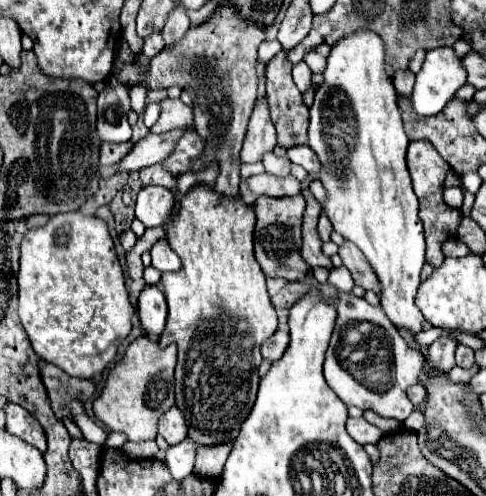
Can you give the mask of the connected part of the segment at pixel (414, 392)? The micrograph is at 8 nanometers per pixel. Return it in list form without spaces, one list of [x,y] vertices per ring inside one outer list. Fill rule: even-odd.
[[[423,384],[411,386],[411,388],[407,390],[407,396],[409,396],[409,400],[413,402],[413,406],[421,406],[423,400],[425,400],[425,388],[423,388]]]

